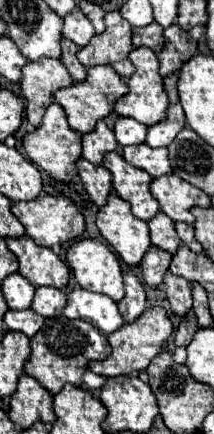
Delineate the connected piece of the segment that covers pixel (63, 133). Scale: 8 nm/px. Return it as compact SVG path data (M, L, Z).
M51 103L51 107L47 107L45 117L43 117L43 125L37 127L33 133L25 135L23 147L25 147L27 157L37 167L45 169L53 179L57 179L61 183L69 183L77 175L75 163L81 159L81 135L71 131L71 127L65 119L65 111L57 103Z

